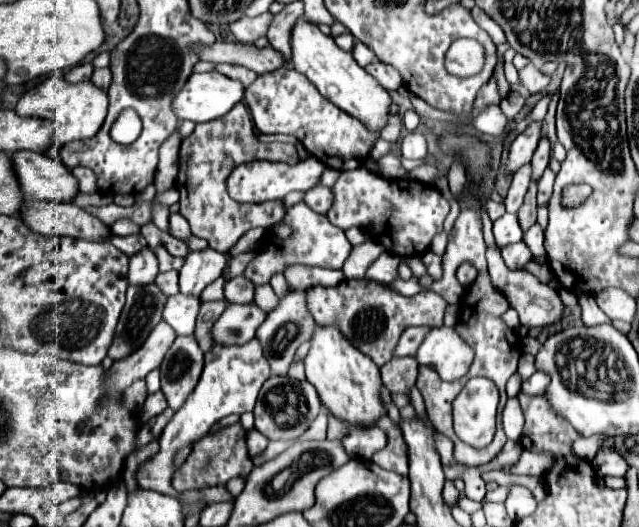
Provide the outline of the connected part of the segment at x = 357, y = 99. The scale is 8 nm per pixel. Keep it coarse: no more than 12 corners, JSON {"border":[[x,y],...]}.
{"border":[[317,25],[291,29],[295,69],[339,109],[385,127],[389,93]]}

